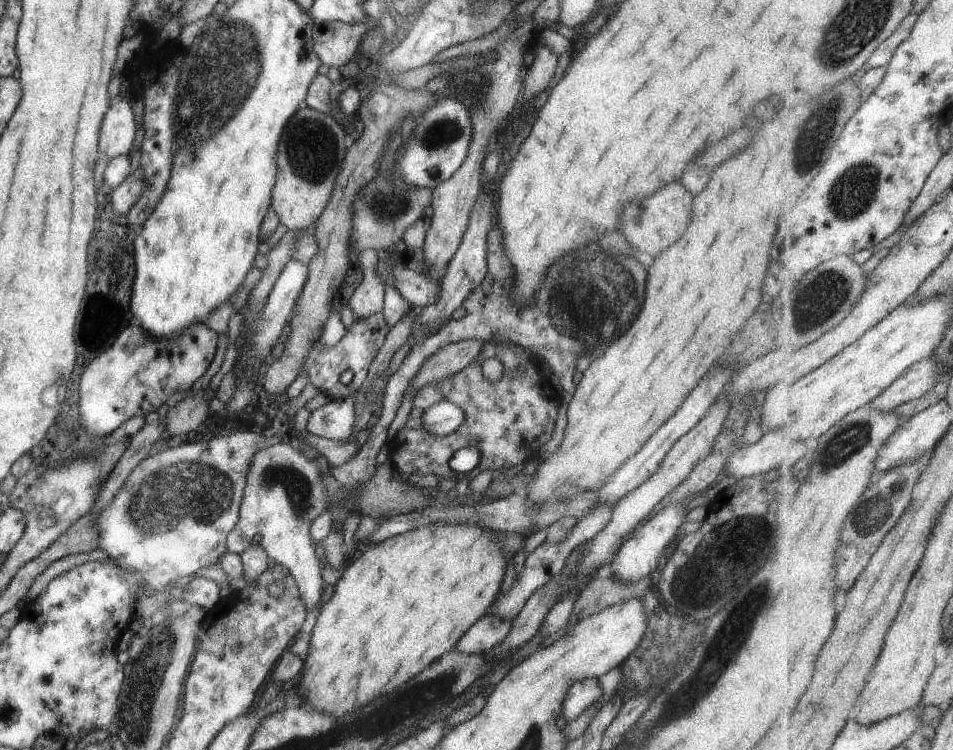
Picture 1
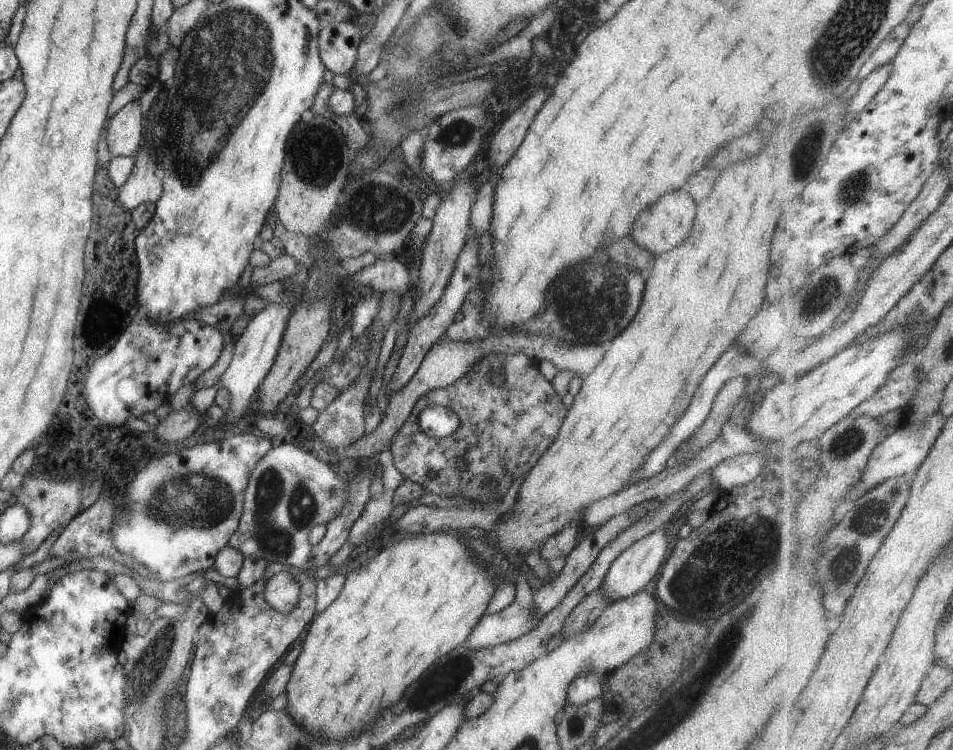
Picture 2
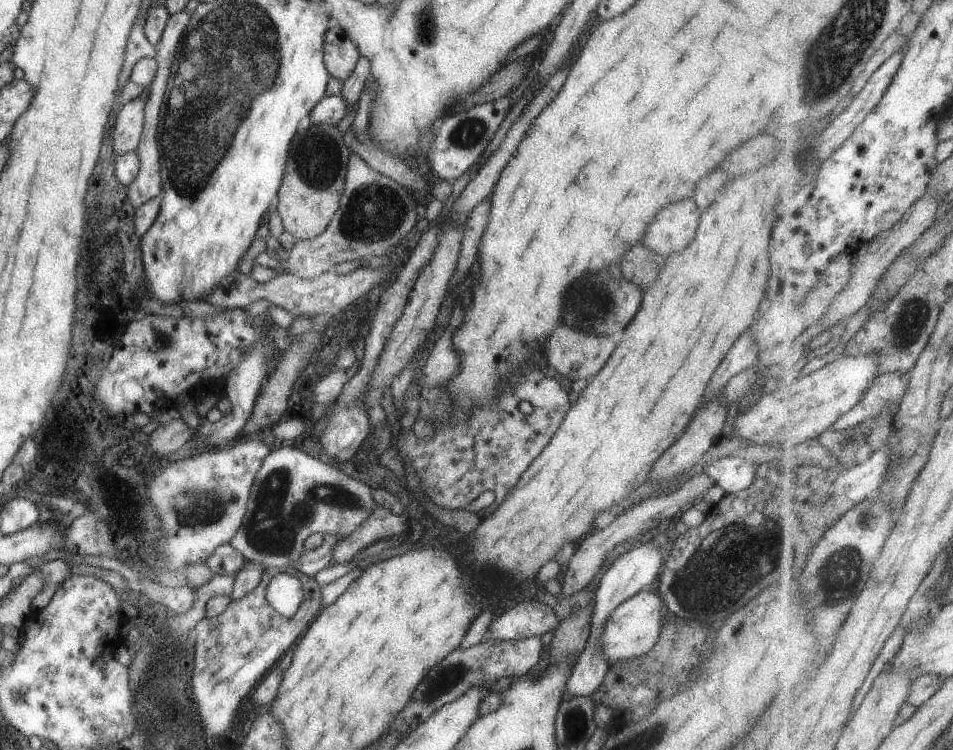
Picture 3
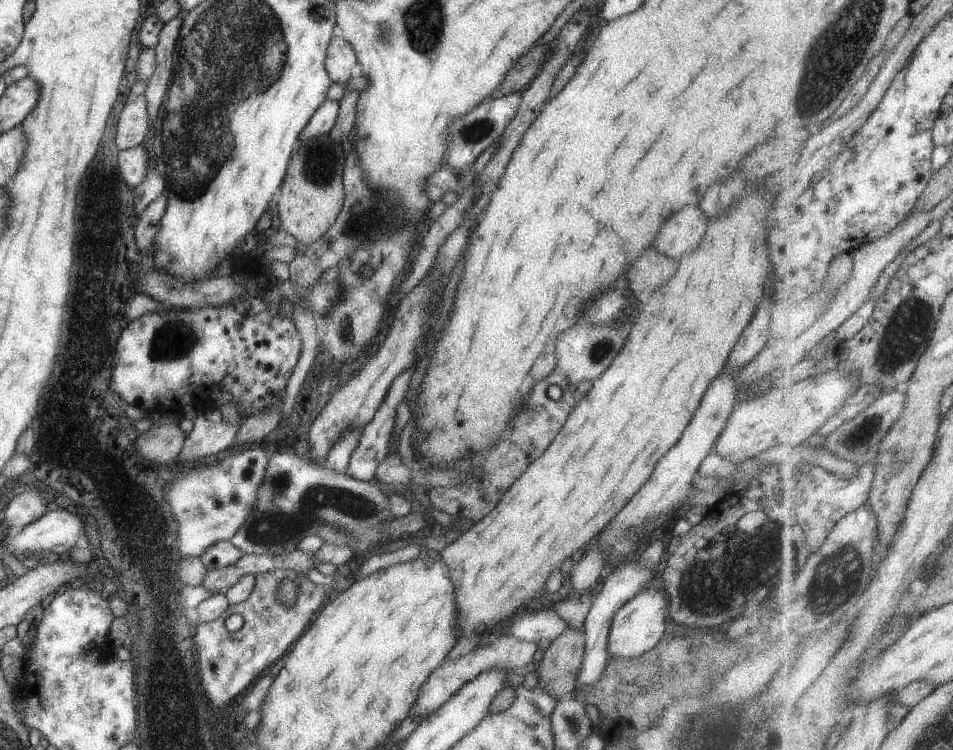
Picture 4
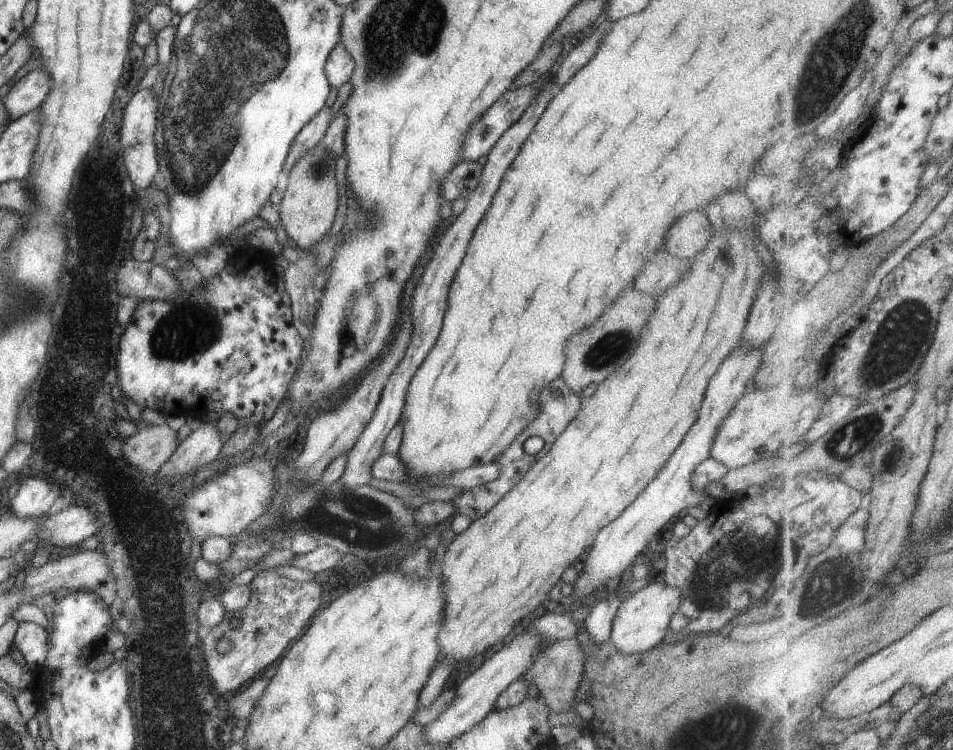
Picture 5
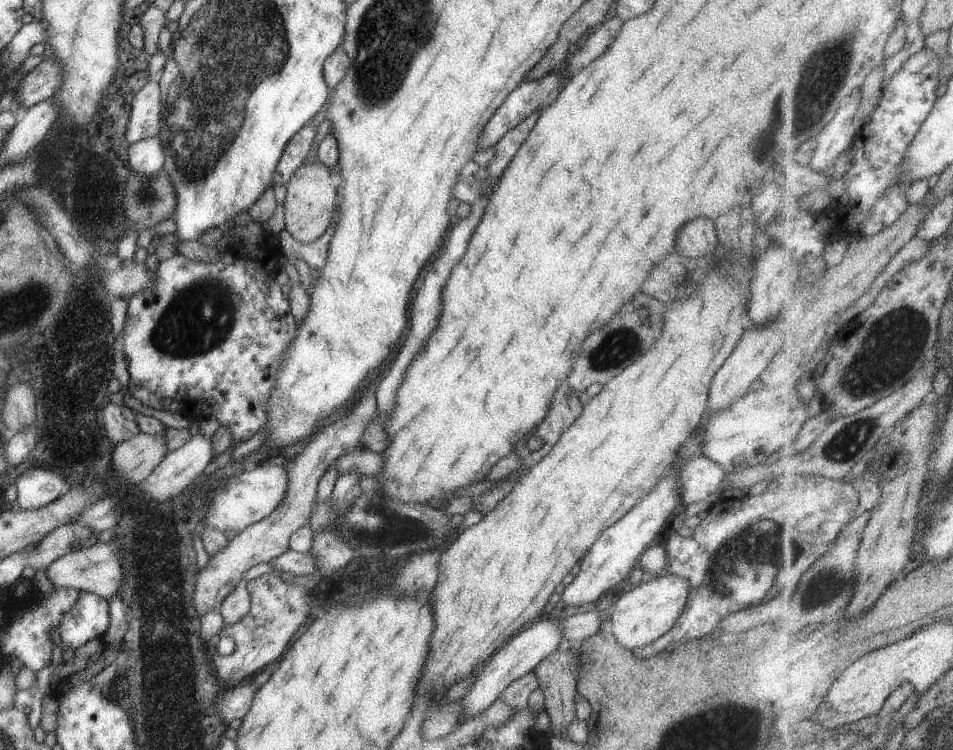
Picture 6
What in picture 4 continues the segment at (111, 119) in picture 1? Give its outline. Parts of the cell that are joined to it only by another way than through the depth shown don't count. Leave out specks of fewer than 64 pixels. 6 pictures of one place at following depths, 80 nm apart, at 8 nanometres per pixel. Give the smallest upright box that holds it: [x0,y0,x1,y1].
[115,94,150,151]

